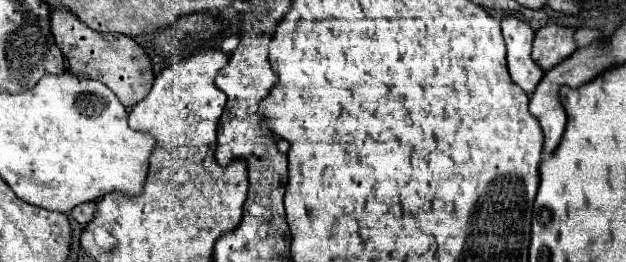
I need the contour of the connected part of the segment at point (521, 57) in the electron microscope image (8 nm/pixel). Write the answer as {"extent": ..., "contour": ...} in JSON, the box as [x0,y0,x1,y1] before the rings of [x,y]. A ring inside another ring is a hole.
{"extent":[501,16,543,96],"contour":[[[505,16],[501,20],[501,30],[507,44],[509,74],[513,82],[531,96],[535,86],[543,78],[543,72],[531,58],[531,42],[535,32],[525,20],[519,20],[517,16]]]}

